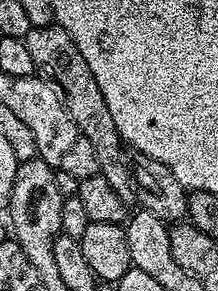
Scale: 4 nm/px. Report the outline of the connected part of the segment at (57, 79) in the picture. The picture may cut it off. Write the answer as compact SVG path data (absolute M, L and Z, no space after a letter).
M58 24L33 26L26 36L25 45L27 54L35 65L34 73L44 78L56 90L67 105L69 116L73 116L74 122L77 123L77 128L81 128L89 144L93 144L99 174L105 176L106 182L117 192L117 196L121 196L121 200L125 200L128 208L134 207L137 202L137 187L129 158L127 162L128 151L123 139L119 137L117 124L113 124L113 115L105 104L105 96L101 96L97 80L93 80L93 72L89 72L89 64L85 64L85 56L81 56L77 44L73 44L69 32L65 32Z

